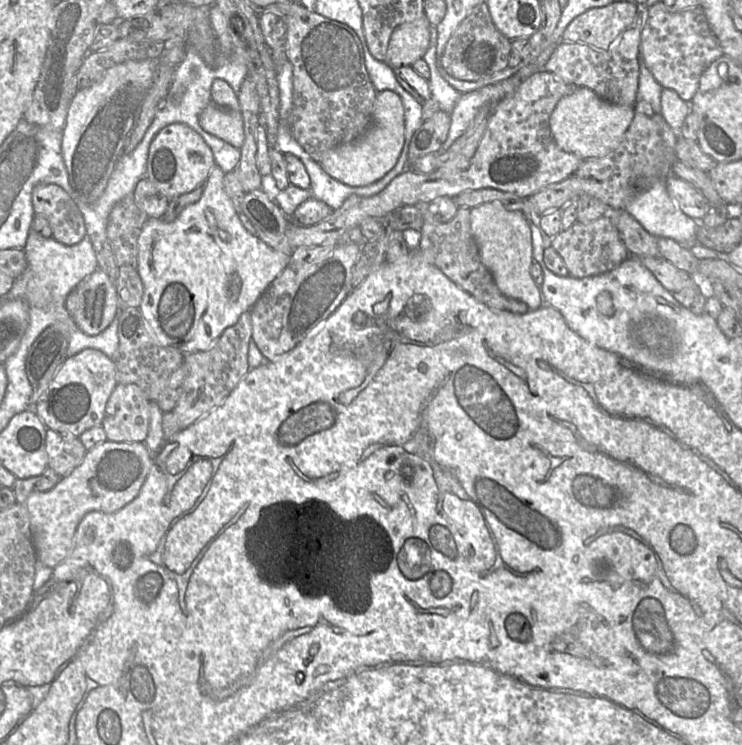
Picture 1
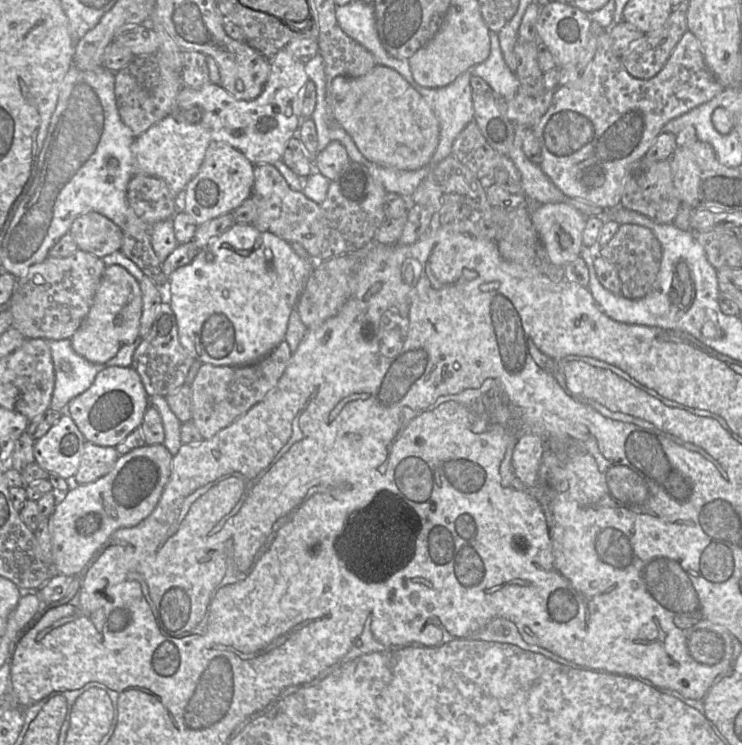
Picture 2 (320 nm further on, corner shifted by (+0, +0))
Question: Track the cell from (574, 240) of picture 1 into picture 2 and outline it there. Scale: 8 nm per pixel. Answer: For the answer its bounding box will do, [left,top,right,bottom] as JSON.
[595,224,662,299]

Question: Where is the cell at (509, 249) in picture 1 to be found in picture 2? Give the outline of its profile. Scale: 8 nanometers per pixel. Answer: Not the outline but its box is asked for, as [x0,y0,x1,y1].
[530,202,587,266]

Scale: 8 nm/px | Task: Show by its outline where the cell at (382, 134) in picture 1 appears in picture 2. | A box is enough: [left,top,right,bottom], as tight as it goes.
[327,65,439,170]

